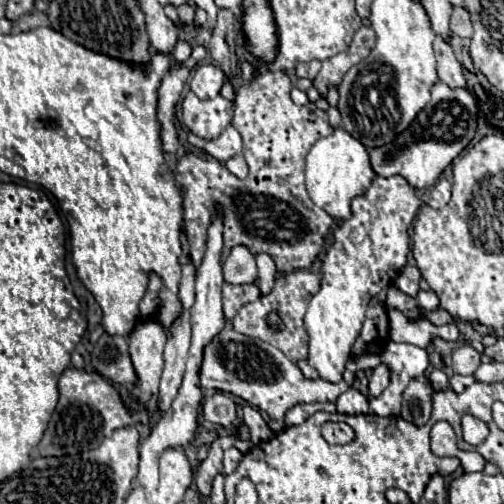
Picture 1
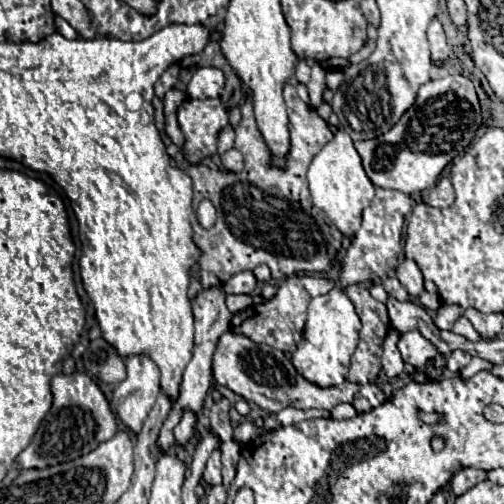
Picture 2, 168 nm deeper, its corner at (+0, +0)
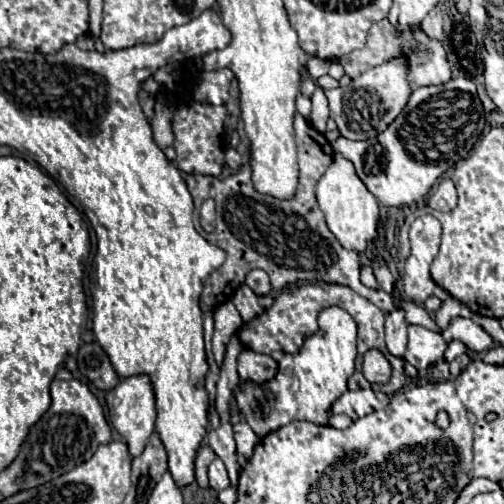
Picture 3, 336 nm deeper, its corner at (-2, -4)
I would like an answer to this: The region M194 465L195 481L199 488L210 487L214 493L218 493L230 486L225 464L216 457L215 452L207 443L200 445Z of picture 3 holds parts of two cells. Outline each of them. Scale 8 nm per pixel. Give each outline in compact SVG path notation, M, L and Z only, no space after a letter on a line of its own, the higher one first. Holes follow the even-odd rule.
M207 443L200 445L198 452L196 453L195 465L195 481L199 488L209 487L208 483L208 466L215 459L216 454L211 450L211 447Z
M215 457L208 466L208 483L214 493L225 490L230 486L226 466L218 457Z

